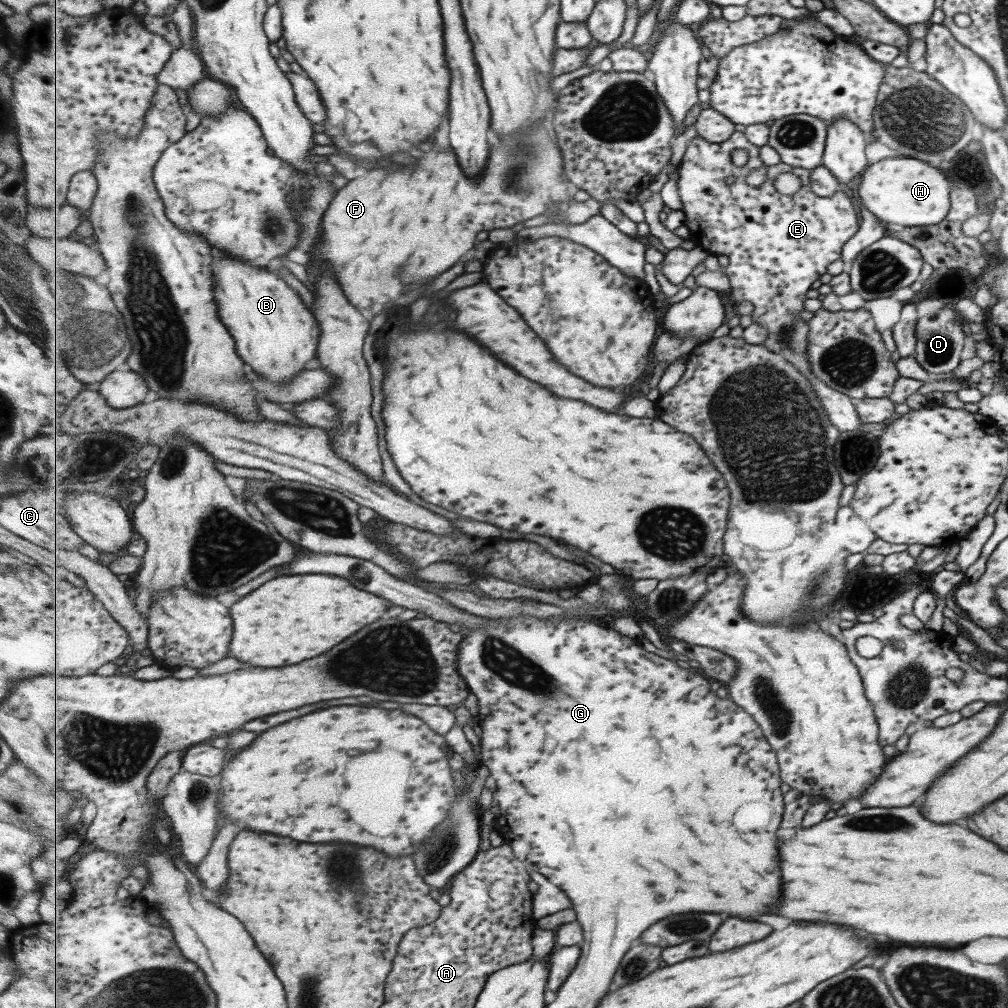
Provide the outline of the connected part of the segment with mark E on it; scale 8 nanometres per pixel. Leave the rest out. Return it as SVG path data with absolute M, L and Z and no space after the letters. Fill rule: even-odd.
M735 131L729 140L722 143L714 143L699 136L689 141L680 169L680 195L681 200L684 201L685 226L690 230L689 239L696 246L707 249L710 254L725 255L729 258L729 265L724 273L730 278L732 296L737 303L748 300L753 304L753 322L767 331L767 338L762 345L769 348L771 352L787 358L797 370L809 377L809 382L820 404L824 407L828 419L840 432L860 430L864 422L857 416L854 401L843 393L829 388L813 376L812 362L809 361L809 336L812 335L812 326L799 317L799 312L805 310L807 292L813 288L813 282L826 273L827 264L839 258L841 246L856 234L857 224L860 224L857 220L857 212L851 204L851 198L843 194L842 187L831 196L815 196L811 188L812 171L806 168L795 168L783 162L766 166L766 179L759 186L747 184L749 172L765 166L761 160L761 154L757 155L757 151L758 146L748 139L745 131ZM735 149L745 149L750 152L751 158L745 166L737 166L733 162L732 154ZM782 172L793 172L802 180L804 185L797 194L789 196L777 190L774 182ZM729 176L736 178L731 184L725 182Z

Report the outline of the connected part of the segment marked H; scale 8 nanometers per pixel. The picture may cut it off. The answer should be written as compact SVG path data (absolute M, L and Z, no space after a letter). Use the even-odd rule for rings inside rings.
M902 156L883 158L870 164L852 190L855 198L880 222L924 227L936 225L944 219L950 207L950 189L939 170L931 166L927 168L922 160Z

